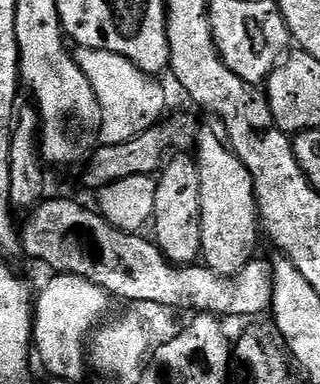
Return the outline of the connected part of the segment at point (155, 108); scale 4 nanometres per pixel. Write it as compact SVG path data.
M81 47L75 48L73 55L80 71L84 71L88 83L92 83L92 91L96 91L96 99L100 103L102 112L100 137L105 144L128 143L155 128L167 116L167 114L165 115L166 93L162 90L161 83L158 82L161 80L140 71L140 67L129 61L124 55Z

